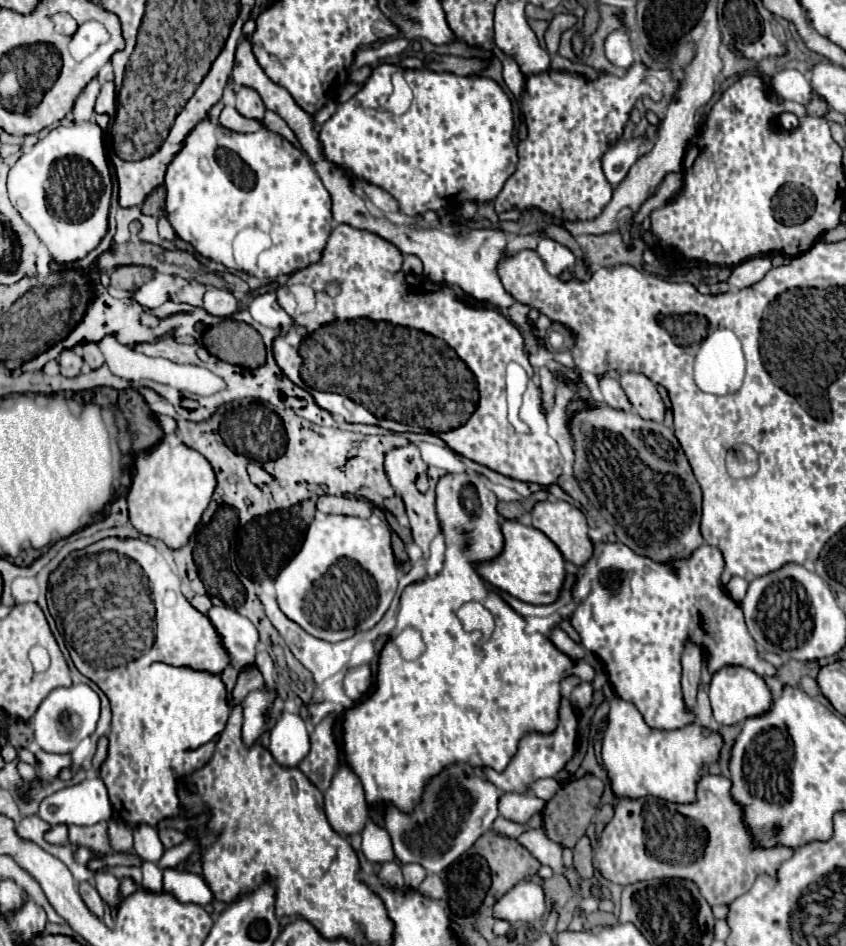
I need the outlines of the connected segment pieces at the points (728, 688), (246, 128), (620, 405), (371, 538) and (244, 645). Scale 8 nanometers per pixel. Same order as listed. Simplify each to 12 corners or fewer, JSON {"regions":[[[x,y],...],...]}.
{"regions":[[[742,666],[710,682],[714,720],[734,726],[772,706],[766,682]],[[225,87],[220,124],[234,132],[256,132],[262,120],[250,120],[235,107],[235,91]],[[600,380],[602,402],[630,412],[630,400],[618,380]],[[316,516],[274,578],[278,606],[340,642],[398,588],[390,528]],[[226,606],[206,616],[232,656],[228,690],[254,664],[258,630]]]}

